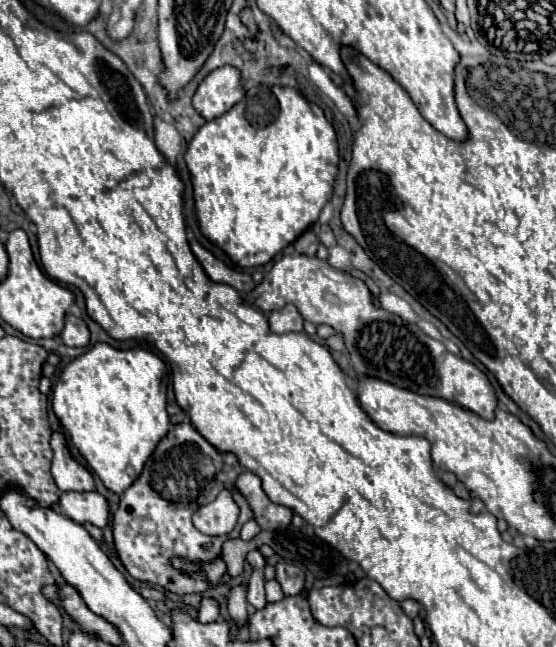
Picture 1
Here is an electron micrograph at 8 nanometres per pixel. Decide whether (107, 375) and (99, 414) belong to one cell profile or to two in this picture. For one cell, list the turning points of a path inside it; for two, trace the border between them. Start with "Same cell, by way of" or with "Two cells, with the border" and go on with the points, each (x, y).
Same cell, by way of (97, 397)

